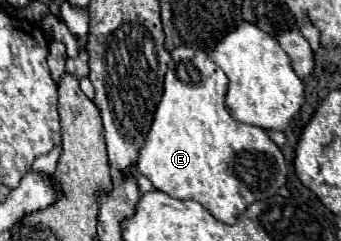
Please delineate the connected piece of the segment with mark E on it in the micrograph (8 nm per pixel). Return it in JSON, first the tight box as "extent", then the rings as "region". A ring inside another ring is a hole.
{"extent":[138,47,286,223],"region":[[[176,47],[170,51],[170,63],[164,77],[164,93],[154,111],[150,131],[138,153],[138,171],[146,175],[152,185],[168,193],[174,199],[194,199],[202,203],[222,223],[234,223],[236,217],[254,201],[268,199],[278,193],[286,183],[286,163],[274,141],[266,135],[262,127],[254,127],[236,121],[226,105],[224,95],[228,87],[226,73],[208,59],[204,51],[192,47]]]}

